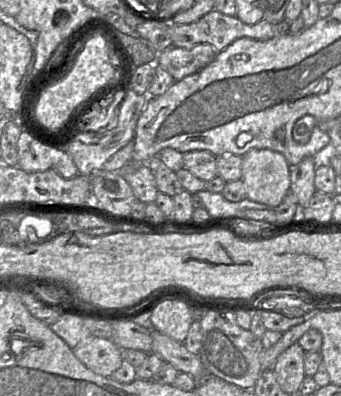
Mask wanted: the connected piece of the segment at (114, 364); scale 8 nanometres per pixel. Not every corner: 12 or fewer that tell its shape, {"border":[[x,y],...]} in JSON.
{"border":[[89,337],[73,349],[88,369],[109,377],[122,364],[111,340]]}

